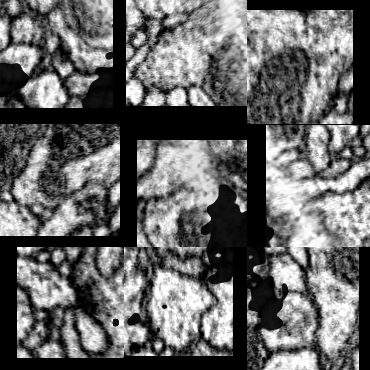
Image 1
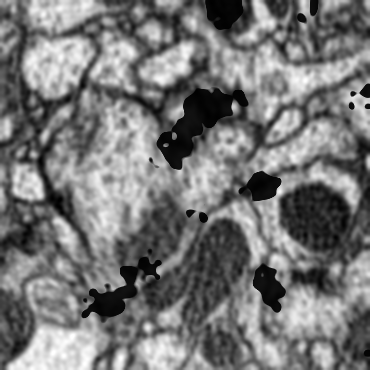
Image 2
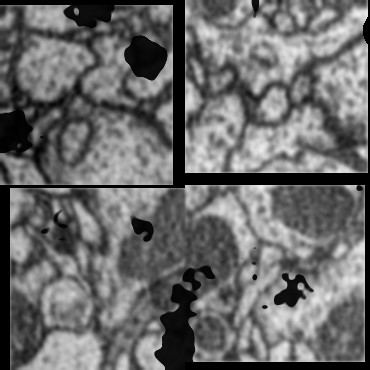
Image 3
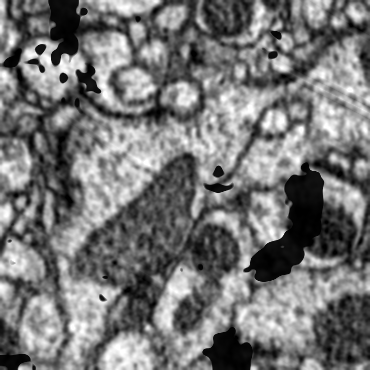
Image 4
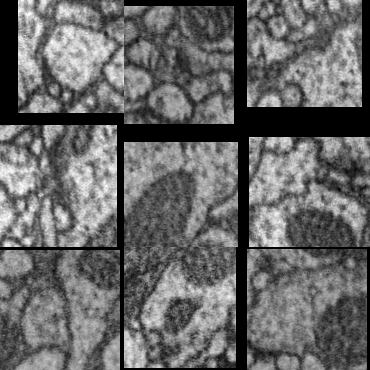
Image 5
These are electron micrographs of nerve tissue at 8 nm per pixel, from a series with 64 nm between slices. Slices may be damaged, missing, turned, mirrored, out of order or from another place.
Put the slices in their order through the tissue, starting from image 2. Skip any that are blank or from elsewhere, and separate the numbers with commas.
2, 3, 1, 5, 4

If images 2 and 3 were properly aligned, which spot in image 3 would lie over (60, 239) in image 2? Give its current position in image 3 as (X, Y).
(88, 237)

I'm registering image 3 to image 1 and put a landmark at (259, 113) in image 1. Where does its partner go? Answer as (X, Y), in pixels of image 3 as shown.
(161, 224)

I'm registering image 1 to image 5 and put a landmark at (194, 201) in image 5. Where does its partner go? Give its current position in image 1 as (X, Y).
(315, 79)

